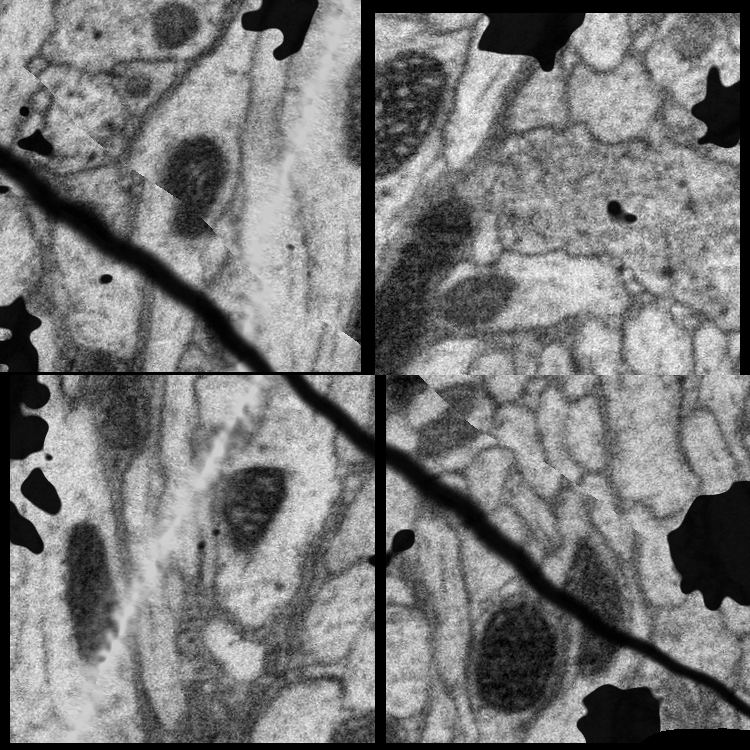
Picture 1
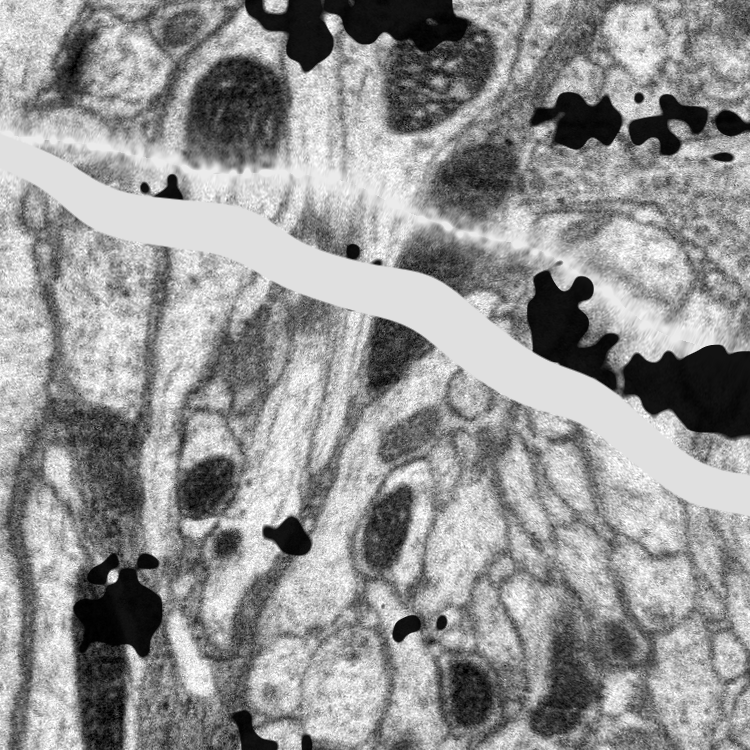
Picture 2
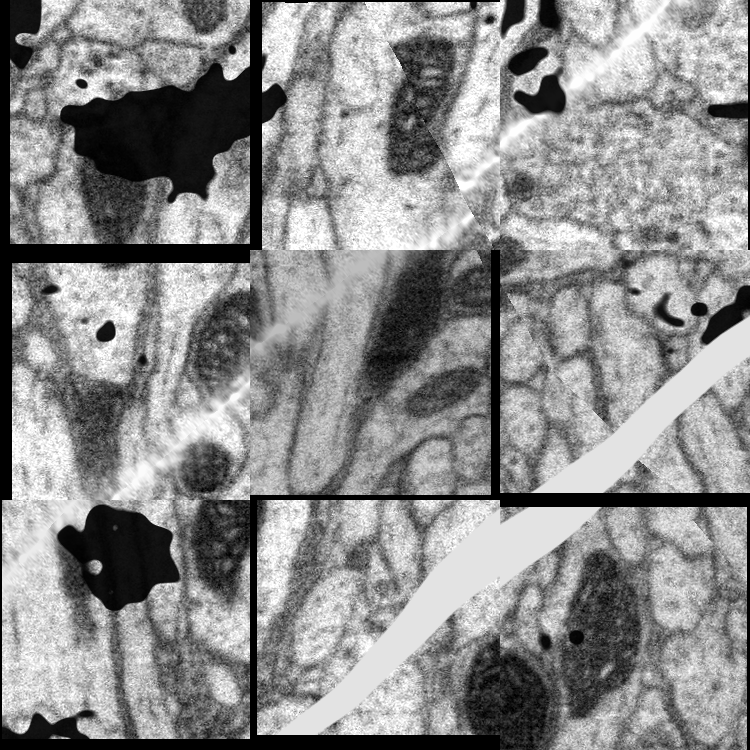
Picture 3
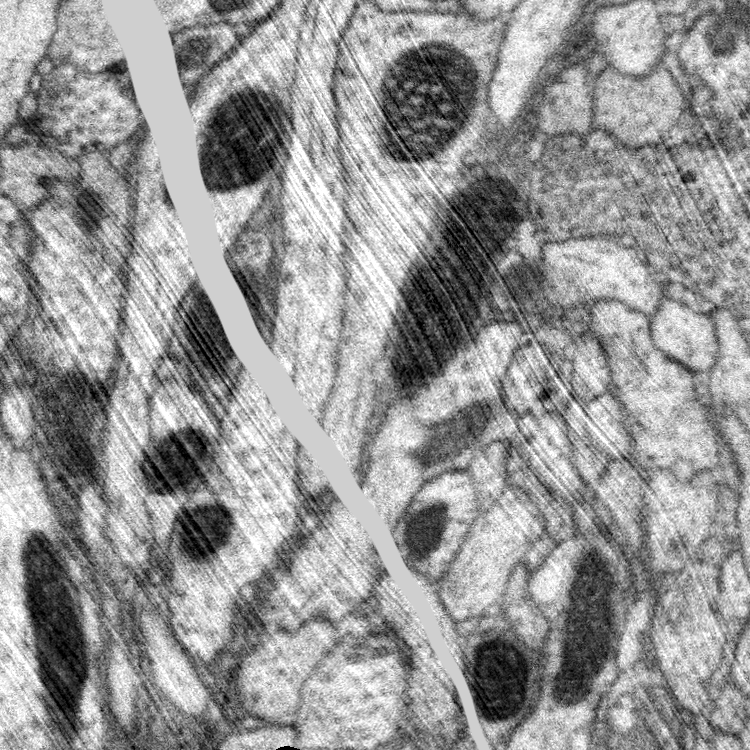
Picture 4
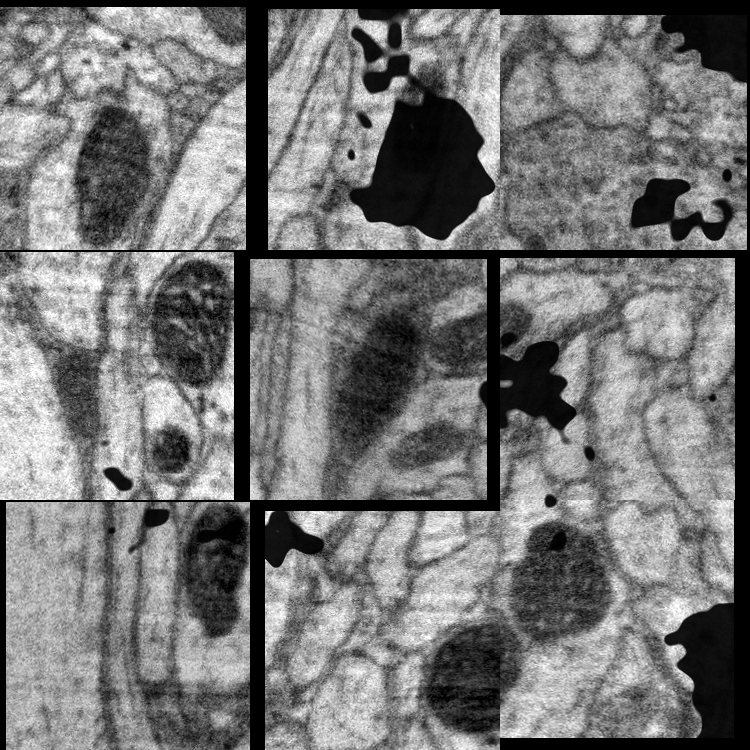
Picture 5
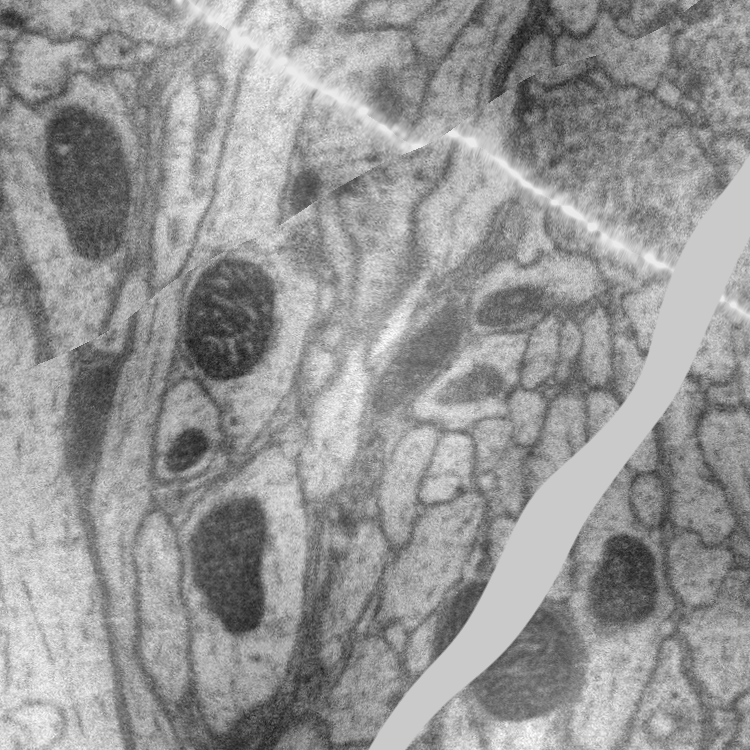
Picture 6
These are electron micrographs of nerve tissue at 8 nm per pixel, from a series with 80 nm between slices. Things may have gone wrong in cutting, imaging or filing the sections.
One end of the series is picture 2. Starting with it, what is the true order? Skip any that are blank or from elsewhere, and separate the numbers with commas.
2, 4, 1, 3, 5, 6

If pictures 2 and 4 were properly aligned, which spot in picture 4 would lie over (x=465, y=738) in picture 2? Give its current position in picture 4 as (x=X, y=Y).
(x=497, y=725)

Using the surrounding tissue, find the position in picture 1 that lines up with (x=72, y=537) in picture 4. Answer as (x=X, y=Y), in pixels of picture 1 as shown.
(x=119, y=523)

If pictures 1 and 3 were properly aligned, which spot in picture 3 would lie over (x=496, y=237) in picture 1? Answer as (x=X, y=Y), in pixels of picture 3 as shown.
(x=506, y=201)

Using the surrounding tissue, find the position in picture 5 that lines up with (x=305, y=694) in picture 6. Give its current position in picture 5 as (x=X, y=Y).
(x=288, y=703)

